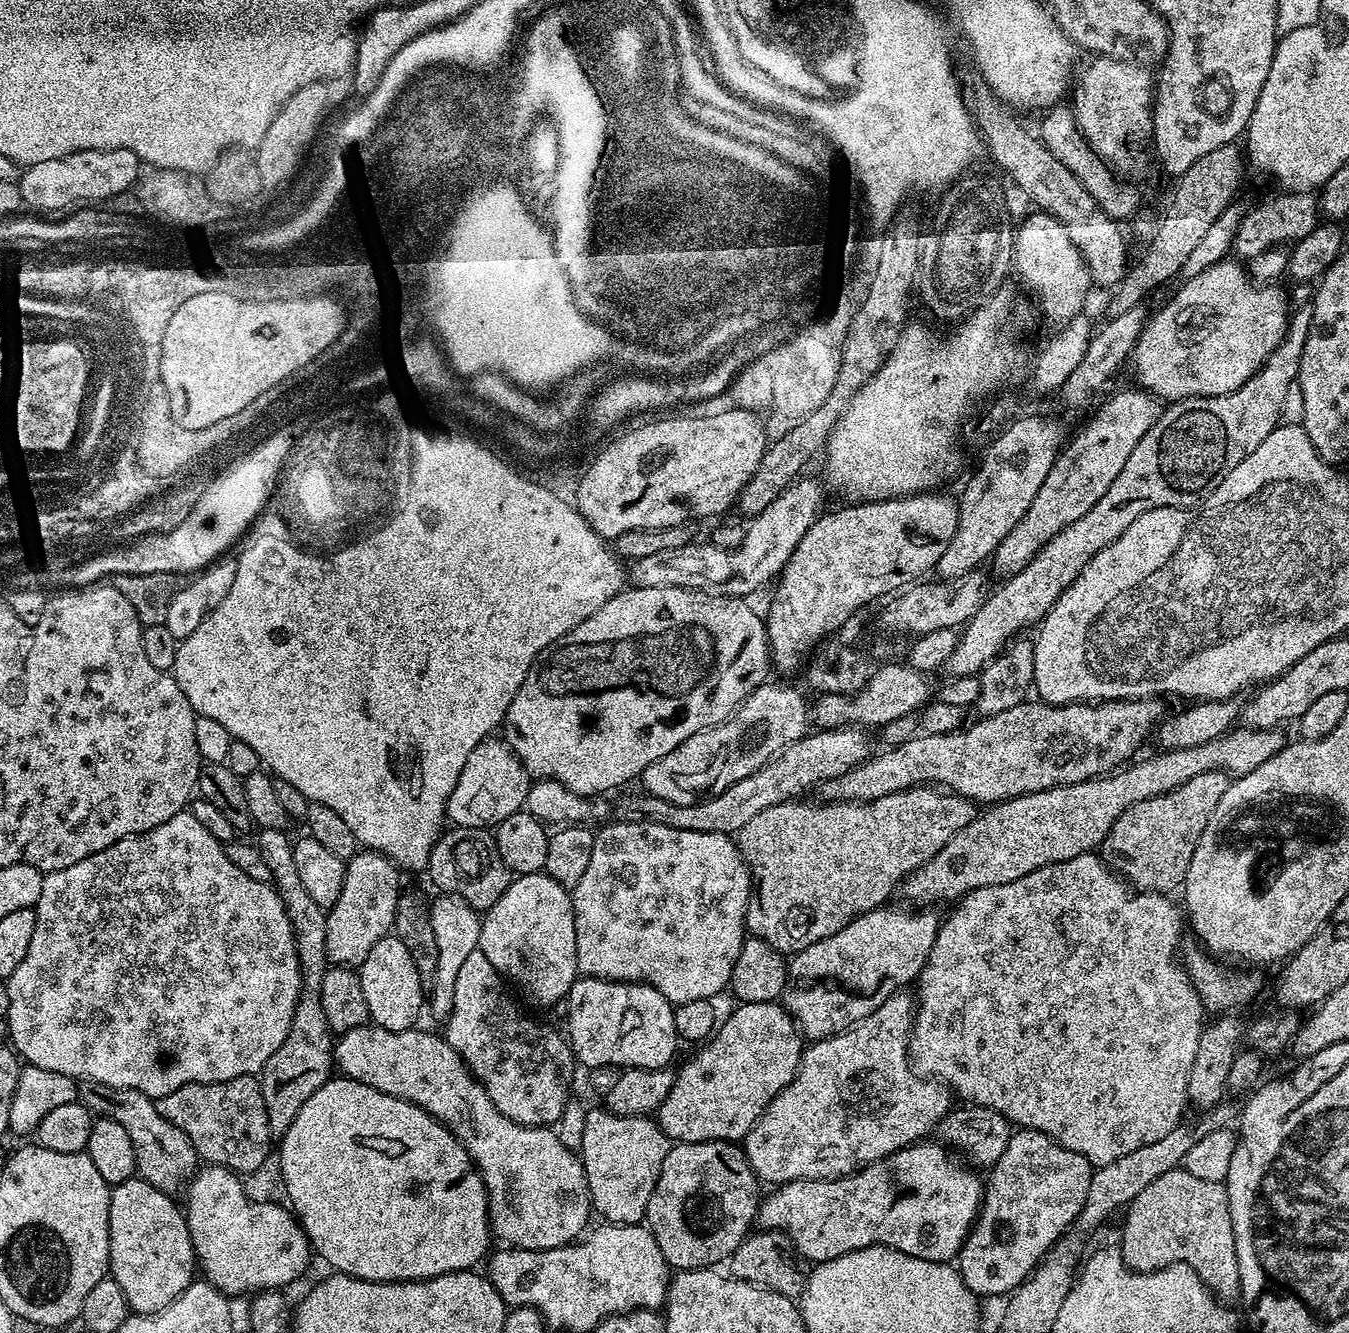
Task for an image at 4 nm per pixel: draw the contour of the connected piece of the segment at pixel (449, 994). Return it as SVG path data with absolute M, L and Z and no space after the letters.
M442 894L431 901L429 916L437 939L438 963L435 976L428 988L428 1011L440 1024L445 1023L454 1006L455 979L459 969L466 962L467 955L479 949L481 934L481 917L479 913L462 899L451 894Z

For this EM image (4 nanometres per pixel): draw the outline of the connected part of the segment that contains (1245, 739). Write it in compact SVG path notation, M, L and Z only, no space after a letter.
M1236 726L1204 745L1190 746L1188 749L1160 750L1157 751L1157 756L1148 756L1145 760L1137 759L1109 775L1097 776L1095 780L1084 780L1080 784L1016 796L1012 800L1002 800L999 804L985 807L965 828L958 830L958 834L954 834L954 838L950 838L950 842L946 842L946 846L942 846L942 850L938 850L938 854L930 858L930 862L918 866L916 872L904 878L898 889L899 895L904 895L909 900L907 903L912 906L936 906L932 904L940 904L943 900L955 902L966 893L982 886L1002 886L1006 882L1014 882L1014 878L1026 878L1026 874L1047 864L1066 862L1070 858L1078 858L1078 854L1083 852L1095 853L1106 838L1110 826L1114 826L1116 819L1127 808L1134 806L1134 802L1166 794L1190 782L1190 778L1198 778L1198 774L1226 772L1232 778L1250 774L1250 770L1258 770L1262 762L1274 758L1274 754L1283 750L1286 737L1282 733L1280 728Z

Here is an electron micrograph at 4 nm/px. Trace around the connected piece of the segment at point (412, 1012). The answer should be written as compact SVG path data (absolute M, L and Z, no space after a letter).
M395 934L382 937L378 946L366 954L366 962L359 965L358 971L371 1023L391 1032L401 1032L417 1023L420 1007L423 1009L426 1004L426 984L420 979L418 966L414 966L410 950L402 946Z

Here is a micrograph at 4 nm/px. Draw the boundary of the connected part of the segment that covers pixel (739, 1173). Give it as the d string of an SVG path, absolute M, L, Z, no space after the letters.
M711 1140L710 1142L694 1142L693 1144L673 1143L666 1154L666 1162L662 1162L662 1170L658 1174L658 1182L650 1194L648 1203L648 1215L646 1227L654 1234L654 1242L658 1242L658 1250L662 1250L662 1258L667 1262L669 1269L687 1270L689 1268L712 1268L720 1266L727 1261L728 1257L738 1250L738 1246L753 1231L756 1224L756 1211L760 1209L762 1199L762 1181L754 1174L754 1170L748 1161L744 1159L744 1150L739 1143L726 1140Z

